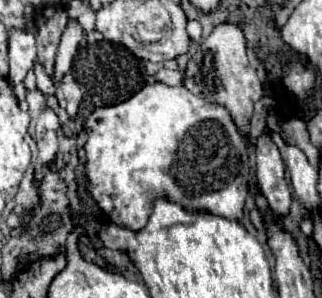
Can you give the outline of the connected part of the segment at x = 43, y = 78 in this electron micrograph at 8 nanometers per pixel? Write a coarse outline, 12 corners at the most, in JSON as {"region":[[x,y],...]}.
{"region":[[36,61],[38,89],[46,95],[54,95],[56,87],[40,63]]}

